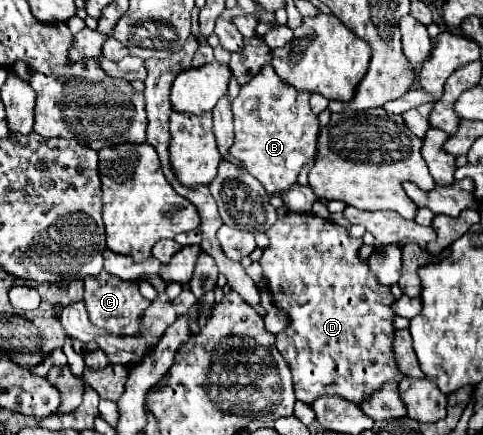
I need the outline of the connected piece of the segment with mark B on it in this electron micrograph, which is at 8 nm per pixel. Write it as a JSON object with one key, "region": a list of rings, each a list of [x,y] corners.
{"region":[[[268,65],[262,69],[250,85],[240,89],[240,95],[232,103],[236,139],[230,149],[230,157],[240,159],[248,173],[252,173],[270,195],[282,193],[296,183],[302,167],[314,159],[318,141],[318,117],[308,105],[306,93],[294,93],[290,85],[282,85],[278,75]]]}

